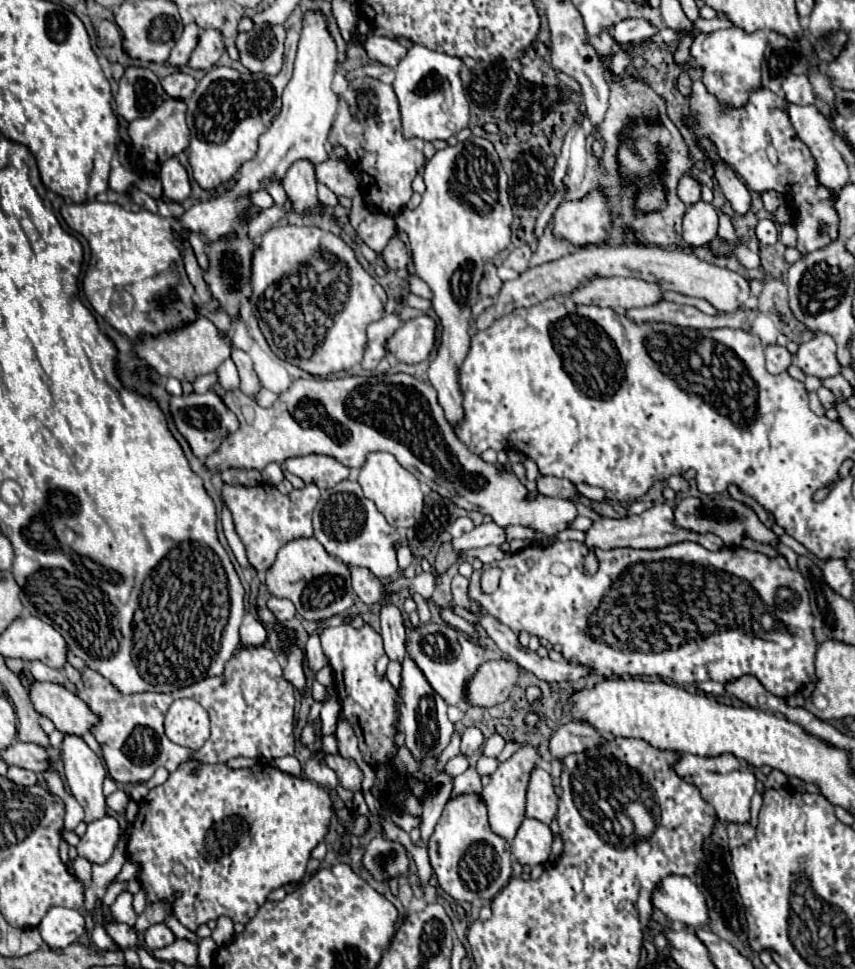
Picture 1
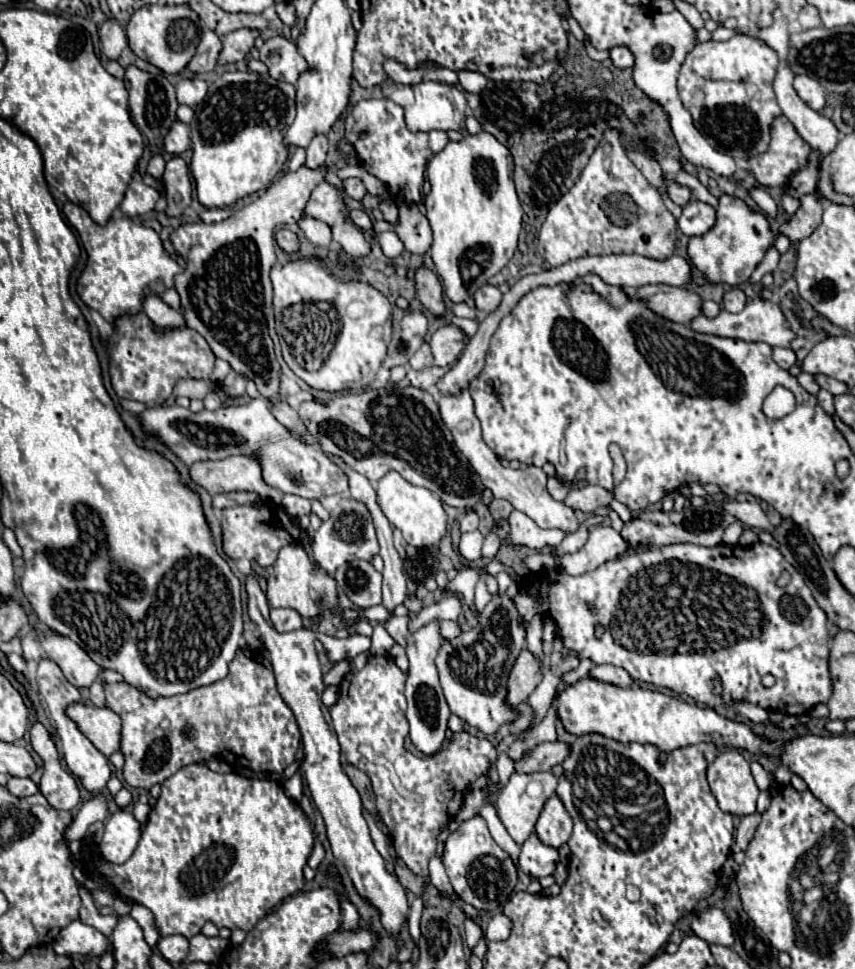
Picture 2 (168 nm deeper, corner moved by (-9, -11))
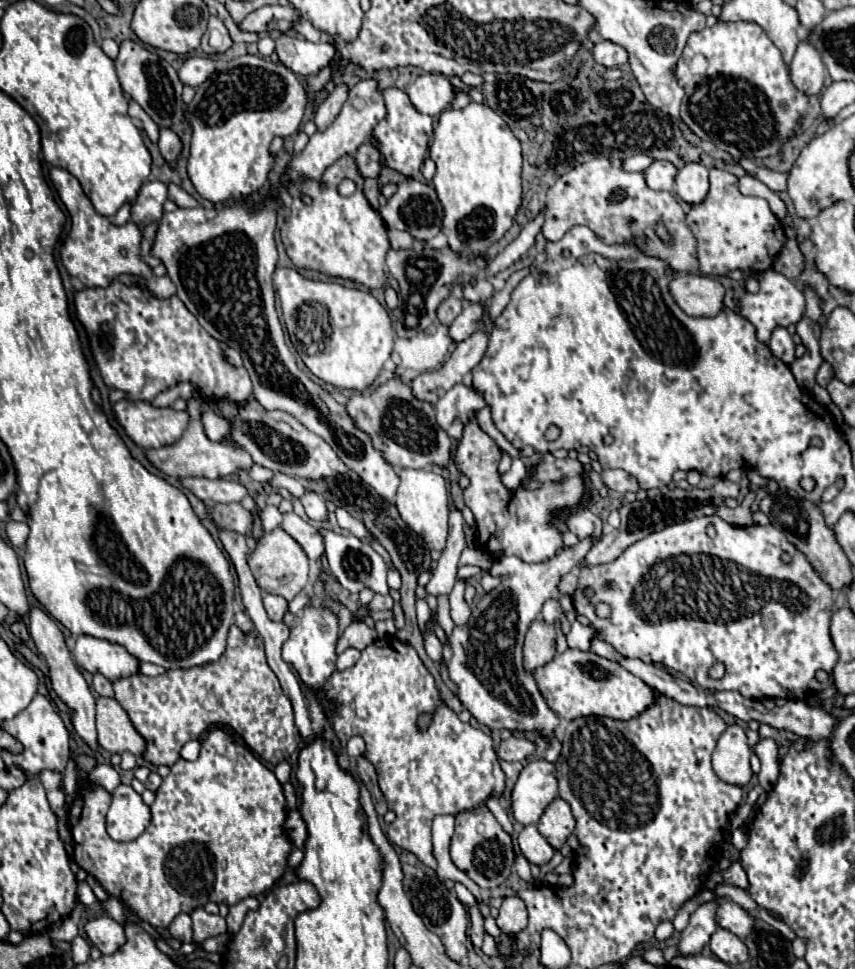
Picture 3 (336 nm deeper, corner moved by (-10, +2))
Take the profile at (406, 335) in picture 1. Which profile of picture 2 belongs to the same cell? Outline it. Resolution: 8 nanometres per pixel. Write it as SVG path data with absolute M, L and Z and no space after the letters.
M444 325L430 335L428 347L436 367L452 365L462 351L462 331L456 325Z

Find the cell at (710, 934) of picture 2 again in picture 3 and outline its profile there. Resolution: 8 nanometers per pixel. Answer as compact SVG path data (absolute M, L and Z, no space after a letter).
M723 902L717 910L717 924L733 934L737 934L739 938L747 938L749 932L753 932L753 924L755 918L751 914L747 914L739 904L735 902Z

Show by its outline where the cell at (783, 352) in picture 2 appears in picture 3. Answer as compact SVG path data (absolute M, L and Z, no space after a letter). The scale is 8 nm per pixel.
M775 328L769 340L769 348L773 352L773 356L777 356L781 362L791 364L795 360L795 342L791 338L791 334L787 332L787 328Z

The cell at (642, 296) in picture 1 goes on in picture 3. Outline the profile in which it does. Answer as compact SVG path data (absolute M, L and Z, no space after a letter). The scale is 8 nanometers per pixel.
M677 274L669 284L679 308L695 318L717 316L723 308L725 286L705 274Z

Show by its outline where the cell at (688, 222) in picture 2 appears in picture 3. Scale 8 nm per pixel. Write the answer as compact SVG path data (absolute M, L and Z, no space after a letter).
M691 162L677 170L675 194L687 204L697 204L709 192L709 170L703 164Z

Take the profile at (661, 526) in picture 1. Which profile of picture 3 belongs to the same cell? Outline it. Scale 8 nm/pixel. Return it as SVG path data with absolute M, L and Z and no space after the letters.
M585 538L573 548L561 548L553 558L539 564L525 564L517 558L503 562L505 580L477 606L477 614L463 628L451 634L453 658L447 662L451 680L459 686L459 700L475 716L479 724L491 730L525 730L539 732L545 740L553 740L559 718L543 700L535 678L523 666L523 638L529 624L541 614L549 598L559 598L561 576L575 570L575 566L589 552L591 540Z

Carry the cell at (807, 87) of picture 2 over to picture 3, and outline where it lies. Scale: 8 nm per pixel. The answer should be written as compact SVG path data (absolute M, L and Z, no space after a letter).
M807 40L799 42L795 56L789 64L789 72L791 72L793 84L807 96L817 96L825 86L827 68L819 52Z

